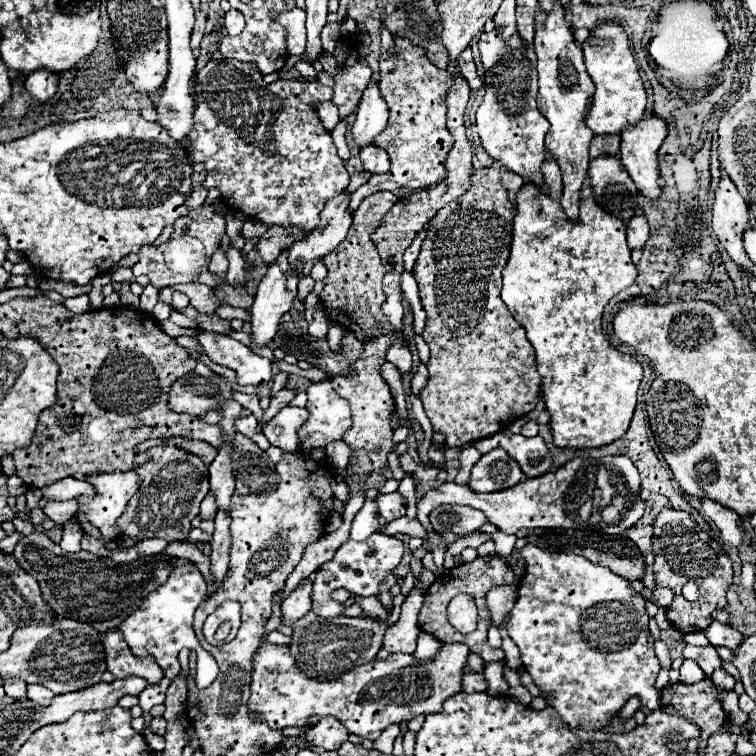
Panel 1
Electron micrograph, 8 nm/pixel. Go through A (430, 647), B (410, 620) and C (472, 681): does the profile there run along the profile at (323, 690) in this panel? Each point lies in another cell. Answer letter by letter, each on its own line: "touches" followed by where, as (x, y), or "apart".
A: touches (429, 658)
B: touches (401, 652)
C: touches (461, 680)

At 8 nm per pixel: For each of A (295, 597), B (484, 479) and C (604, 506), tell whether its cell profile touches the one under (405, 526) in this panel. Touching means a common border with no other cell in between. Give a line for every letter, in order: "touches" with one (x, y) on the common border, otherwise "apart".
A: apart
B: apart
C: touches (423, 525)

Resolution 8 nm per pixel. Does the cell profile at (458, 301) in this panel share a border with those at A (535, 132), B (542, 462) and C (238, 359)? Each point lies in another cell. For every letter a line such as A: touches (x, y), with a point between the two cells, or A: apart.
A: touches (511, 171)
B: touches (489, 435)
C: apart

